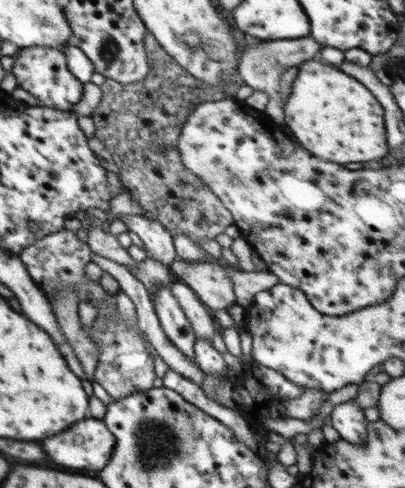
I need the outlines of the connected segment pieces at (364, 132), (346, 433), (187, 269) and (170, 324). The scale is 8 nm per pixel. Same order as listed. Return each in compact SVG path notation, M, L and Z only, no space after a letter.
M317 58L301 64L292 94L283 105L284 126L288 126L298 142L316 158L336 164L381 160L389 151L384 108L366 86L332 66Z
M347 400L336 404L331 412L331 425L339 432L342 439L354 446L366 444L367 424L364 409L356 401Z
M177 258L170 270L198 295L213 316L219 310L227 310L236 304L232 281L220 264Z
M170 283L158 289L156 297L152 297L157 317L168 340L193 362L196 362L194 345L197 336L190 321L178 305L177 299L171 293Z

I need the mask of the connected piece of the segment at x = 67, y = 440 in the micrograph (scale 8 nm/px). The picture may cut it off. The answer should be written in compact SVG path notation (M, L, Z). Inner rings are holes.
M90 418L90 420L80 420L68 430L60 432L58 436L46 438L42 446L46 448L46 454L60 466L66 468L84 468L84 470L102 470L108 462L116 445L116 437L108 430L103 420Z

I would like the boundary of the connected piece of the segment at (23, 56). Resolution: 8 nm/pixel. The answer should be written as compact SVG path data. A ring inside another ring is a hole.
M31 46L21 49L16 57L10 75L15 85L24 88L40 100L40 106L47 106L64 111L72 111L82 98L83 82L78 80L67 67L67 60L62 50L45 46Z

